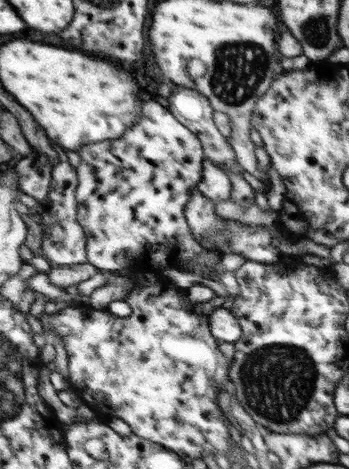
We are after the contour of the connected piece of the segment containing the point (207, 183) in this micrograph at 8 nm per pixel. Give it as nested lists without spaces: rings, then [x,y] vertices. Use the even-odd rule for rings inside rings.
[[[207,159],[203,161],[203,180],[196,189],[215,204],[231,199],[231,181],[226,171]]]

